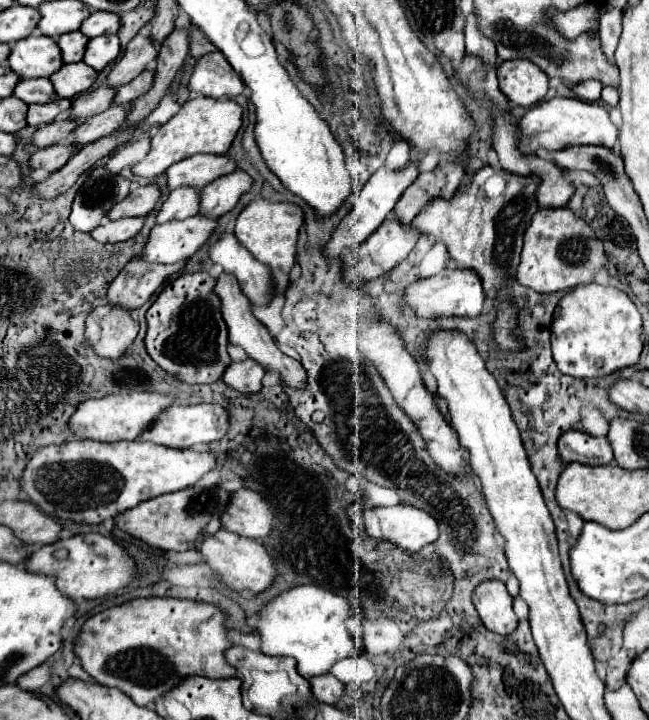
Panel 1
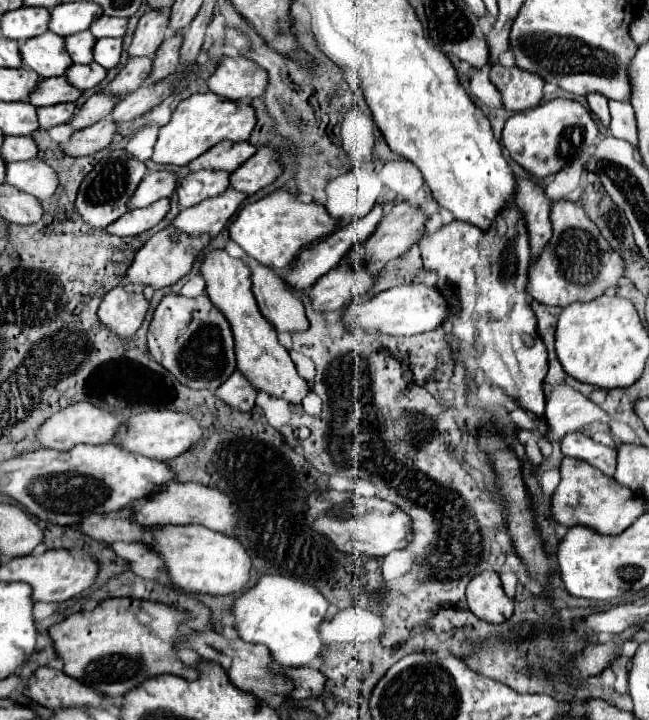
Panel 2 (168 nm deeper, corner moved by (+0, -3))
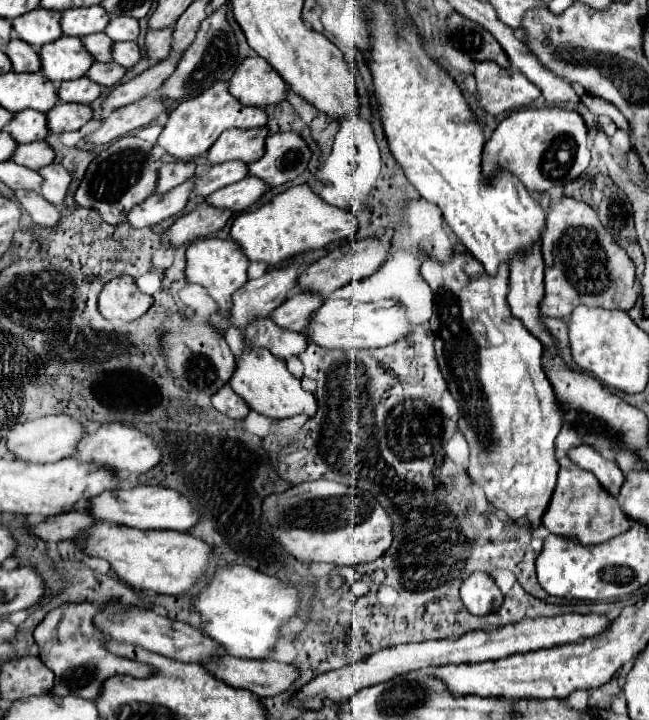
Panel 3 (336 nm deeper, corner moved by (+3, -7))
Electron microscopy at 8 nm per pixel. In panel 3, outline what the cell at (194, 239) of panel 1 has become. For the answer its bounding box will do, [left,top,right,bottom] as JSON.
[205,176,267,212]

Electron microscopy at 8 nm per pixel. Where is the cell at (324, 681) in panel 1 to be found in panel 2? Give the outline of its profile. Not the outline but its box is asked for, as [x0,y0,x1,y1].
[278,666,326,700]

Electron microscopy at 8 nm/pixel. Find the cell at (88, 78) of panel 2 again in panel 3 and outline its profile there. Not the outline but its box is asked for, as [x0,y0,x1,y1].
[87,62,125,88]

